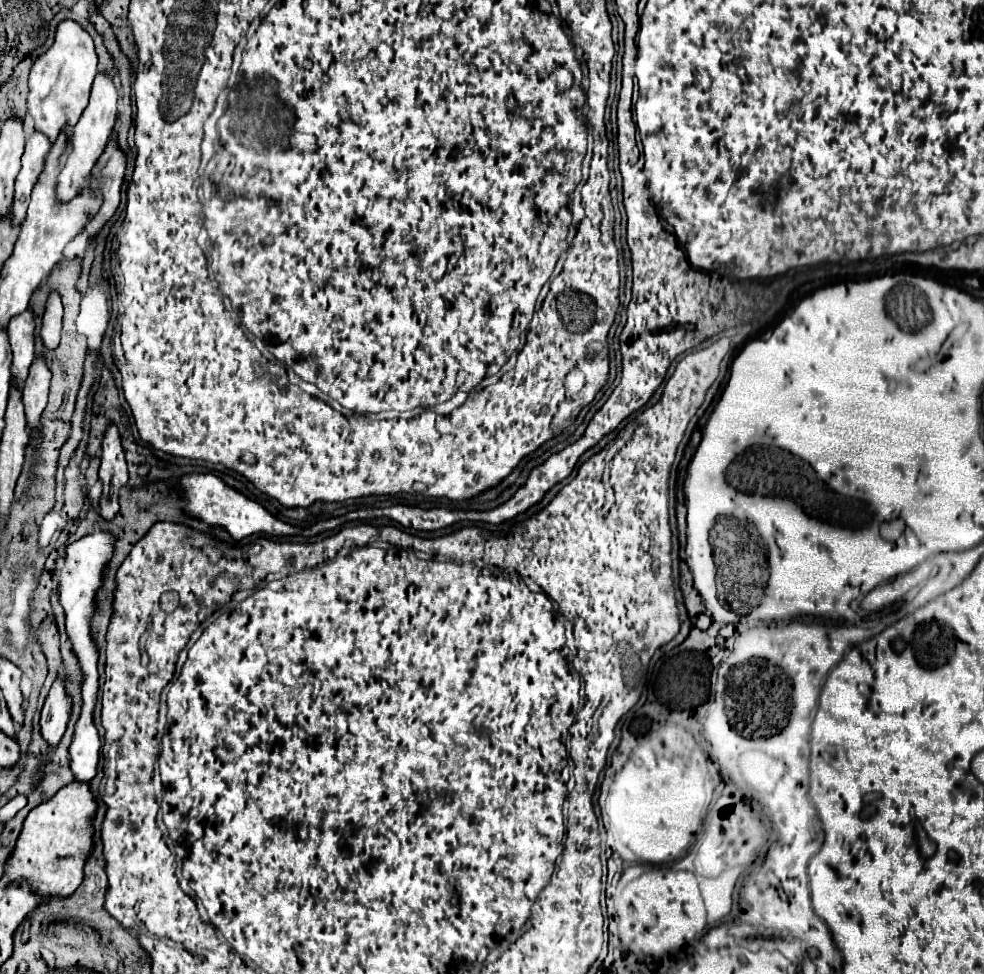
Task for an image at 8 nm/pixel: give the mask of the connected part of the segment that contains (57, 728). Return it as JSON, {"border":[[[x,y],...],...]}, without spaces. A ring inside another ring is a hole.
{"border":[[[62,677],[56,679],[56,683],[52,685],[42,713],[40,713],[40,727],[42,727],[42,737],[48,743],[48,749],[54,751],[56,745],[60,743],[64,731],[66,731],[66,723],[70,717],[70,699],[64,693],[62,687]]]}

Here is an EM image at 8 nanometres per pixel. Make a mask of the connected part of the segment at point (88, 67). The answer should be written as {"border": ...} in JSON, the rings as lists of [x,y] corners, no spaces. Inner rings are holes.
{"border":[[[72,19],[60,21],[52,47],[46,53],[38,55],[30,69],[32,85],[28,93],[28,113],[34,119],[34,127],[46,133],[50,141],[54,141],[64,127],[68,127],[70,133],[74,123],[78,123],[90,97],[90,87],[96,77],[96,65],[98,55],[90,33]]]}

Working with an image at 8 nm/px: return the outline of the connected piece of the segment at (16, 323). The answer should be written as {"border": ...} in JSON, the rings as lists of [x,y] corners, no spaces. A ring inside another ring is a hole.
{"border":[[[32,309],[16,315],[8,323],[10,331],[10,347],[14,353],[12,361],[12,377],[22,387],[28,375],[28,367],[34,361],[34,313]]]}

